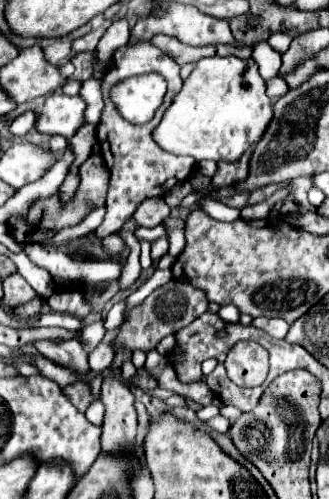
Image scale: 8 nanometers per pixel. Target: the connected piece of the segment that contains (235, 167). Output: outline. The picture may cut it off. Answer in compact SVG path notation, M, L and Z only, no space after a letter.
M246 151L236 163L230 161L218 161L218 169L212 177L212 187L220 189L220 187L228 187L240 179L244 179L248 175L248 159L250 159L252 151Z

